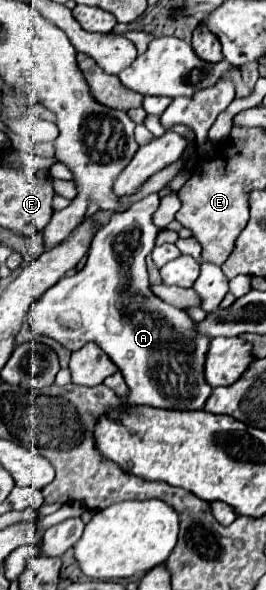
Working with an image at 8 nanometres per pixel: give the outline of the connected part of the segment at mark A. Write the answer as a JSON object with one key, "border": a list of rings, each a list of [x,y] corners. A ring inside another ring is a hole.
{"border":[[[152,193],[136,201],[130,211],[124,211],[122,215],[112,215],[108,225],[104,225],[92,239],[86,267],[72,277],[62,277],[40,299],[36,299],[28,311],[28,325],[34,335],[56,339],[62,347],[70,351],[78,351],[86,343],[96,343],[120,369],[128,385],[128,407],[150,405],[158,409],[198,411],[204,409],[204,403],[212,393],[212,387],[204,379],[204,361],[212,339],[198,333],[196,321],[184,309],[164,303],[150,291],[144,259],[154,249],[154,241],[158,235],[158,229],[152,223],[152,213],[158,209],[158,205],[160,197],[157,193]],[[110,319],[118,321],[122,329],[112,333],[108,329]]]}

